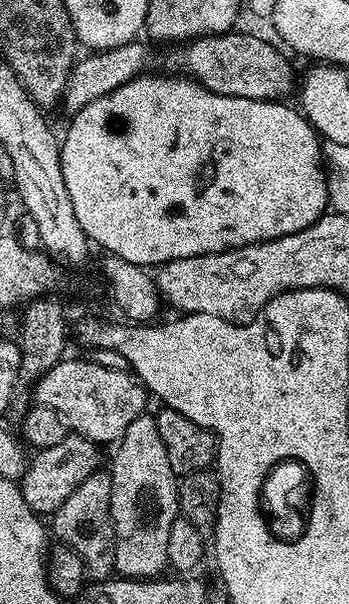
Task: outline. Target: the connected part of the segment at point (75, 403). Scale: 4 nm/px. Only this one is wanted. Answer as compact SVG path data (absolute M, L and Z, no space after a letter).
M63 358L47 374L41 376L34 383L34 401L55 410L64 418L66 427L76 435L87 437L96 444L103 444L103 442L115 444L121 439L130 423L135 418L144 415L146 411L145 400L147 401L147 393L144 387L138 381L135 381L128 371L125 371L125 373L117 368L111 368L89 360L69 359Z

